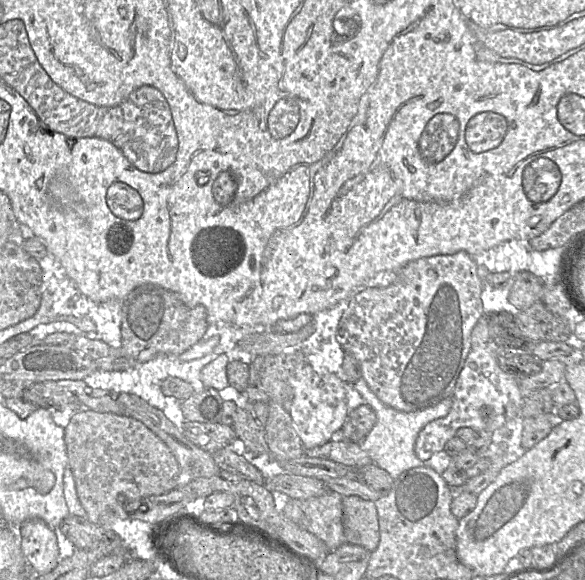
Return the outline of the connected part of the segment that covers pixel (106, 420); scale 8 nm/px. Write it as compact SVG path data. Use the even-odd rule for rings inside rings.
M78 411L65 428L65 444L87 519L104 527L115 520L128 519L144 498L167 493L184 483L183 472L168 446L130 416Z

